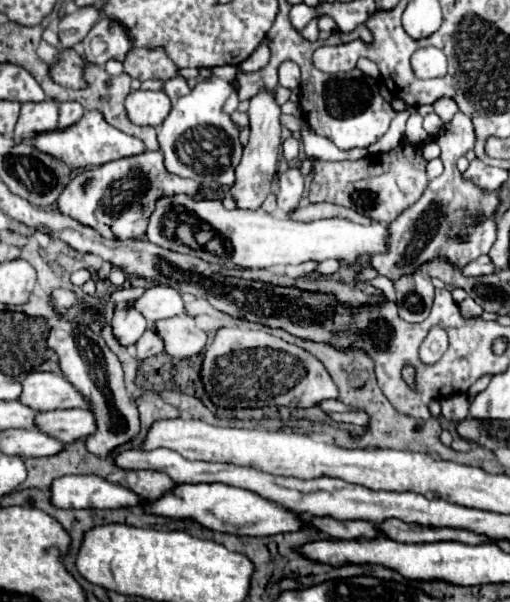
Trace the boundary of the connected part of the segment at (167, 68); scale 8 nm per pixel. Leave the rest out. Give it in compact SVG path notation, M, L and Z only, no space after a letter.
M133 48L127 54L123 68L131 78L139 80L169 80L179 76L179 68L167 58L163 48Z

